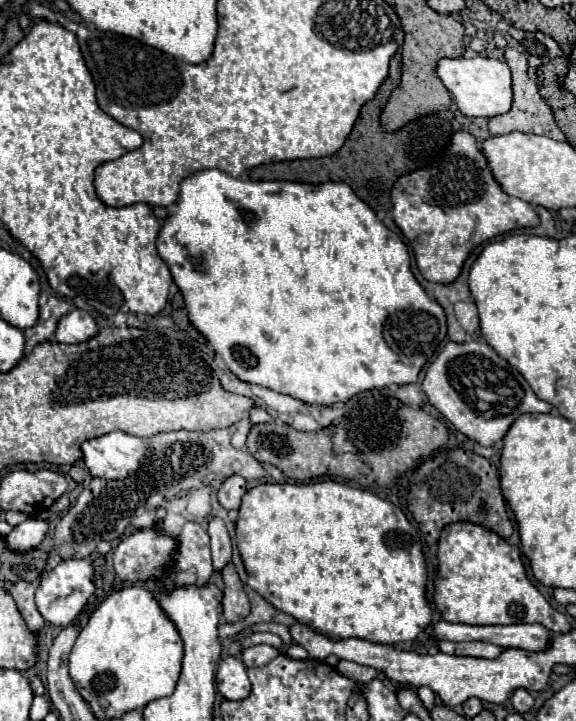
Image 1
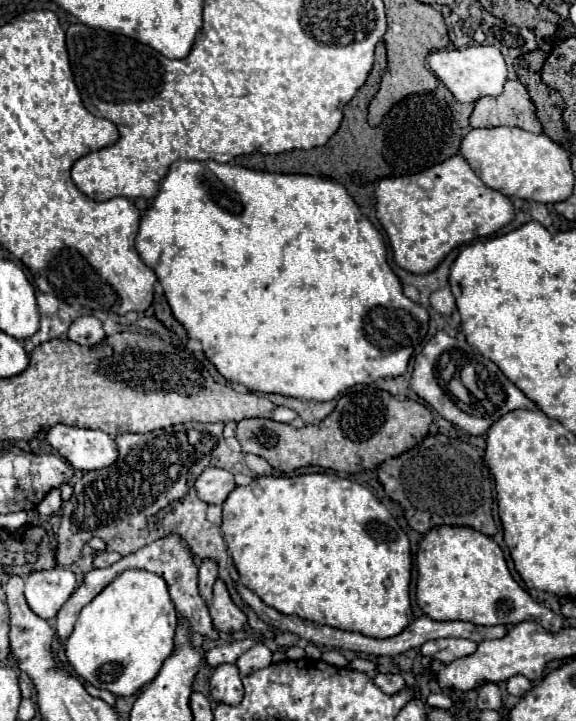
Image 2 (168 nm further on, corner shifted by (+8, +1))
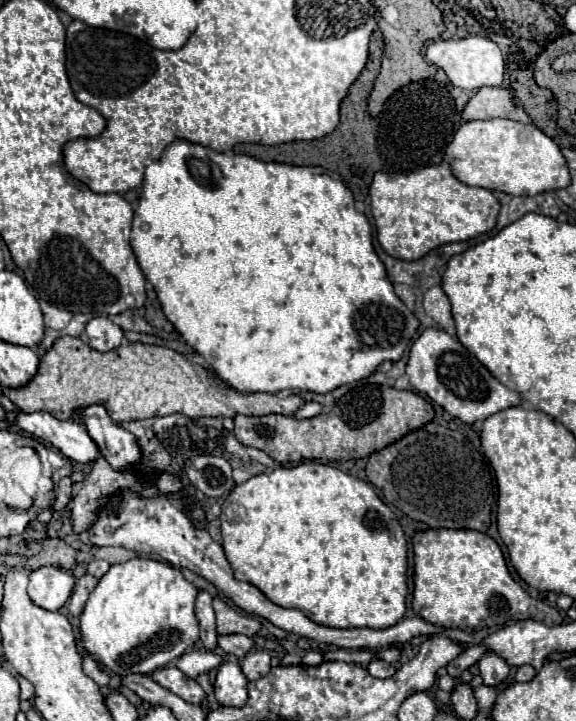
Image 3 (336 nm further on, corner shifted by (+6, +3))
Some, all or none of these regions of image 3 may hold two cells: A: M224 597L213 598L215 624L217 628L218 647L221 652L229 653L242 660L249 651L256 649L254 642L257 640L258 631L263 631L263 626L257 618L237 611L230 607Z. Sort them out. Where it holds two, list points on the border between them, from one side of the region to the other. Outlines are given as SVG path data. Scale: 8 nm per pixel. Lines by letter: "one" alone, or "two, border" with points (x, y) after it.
A: two, border (219, 635), (240, 633), (255, 637)

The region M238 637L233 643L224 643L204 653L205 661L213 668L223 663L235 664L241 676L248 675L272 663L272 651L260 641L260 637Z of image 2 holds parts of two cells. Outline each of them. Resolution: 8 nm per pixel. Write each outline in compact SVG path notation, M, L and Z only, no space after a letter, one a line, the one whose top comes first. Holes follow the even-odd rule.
M258 636L256 637L257 639L254 639L254 637L240 639L240 637L238 637L233 643L224 643L218 647L213 647L204 653L205 661L213 668L223 663L235 664L242 653L254 647L254 645L259 644L261 639Z
M262 643L254 645L254 647L242 653L238 660L236 660L235 665L239 669L239 674L241 676L248 675L253 671L258 671L258 669L263 669L263 667L268 667L272 663L273 652Z

